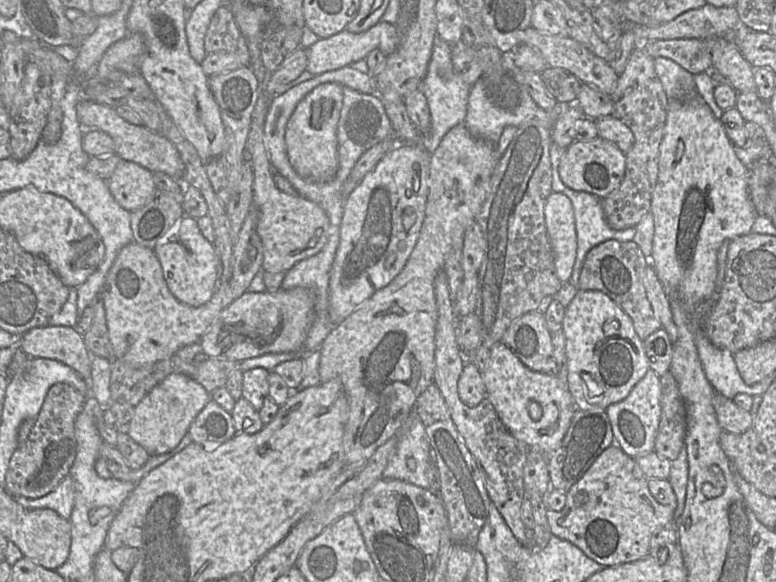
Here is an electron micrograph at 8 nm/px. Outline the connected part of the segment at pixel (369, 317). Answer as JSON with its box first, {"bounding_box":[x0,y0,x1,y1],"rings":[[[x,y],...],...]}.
{"bounding_box":[320,123,501,464],"rings":[[[464,123],[454,126],[445,134],[431,154],[425,219],[406,265],[387,286],[376,291],[347,318],[334,324],[321,343],[320,382],[326,383],[339,378],[348,399],[349,415],[344,436],[346,464],[369,458],[379,446],[396,435],[415,410],[418,396],[434,382],[438,317],[434,280],[438,272],[444,269],[446,257],[451,251],[454,248],[463,248],[467,229],[477,222],[477,215],[501,155],[496,145],[473,138]]]}

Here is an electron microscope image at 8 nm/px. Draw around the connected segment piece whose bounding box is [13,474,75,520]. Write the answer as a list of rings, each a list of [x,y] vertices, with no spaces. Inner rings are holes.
[[[68,474],[52,492],[41,498],[29,499],[22,496],[13,497],[24,508],[51,509],[57,512],[63,519],[70,520],[75,503],[74,482]]]

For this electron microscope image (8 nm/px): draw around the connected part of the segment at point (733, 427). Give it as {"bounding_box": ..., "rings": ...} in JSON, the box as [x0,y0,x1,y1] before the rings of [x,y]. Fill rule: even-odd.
{"bounding_box":[713,391,754,434],"rings":[[[714,391],[713,406],[722,430],[741,434],[752,428],[754,415],[739,408],[732,399]]]}

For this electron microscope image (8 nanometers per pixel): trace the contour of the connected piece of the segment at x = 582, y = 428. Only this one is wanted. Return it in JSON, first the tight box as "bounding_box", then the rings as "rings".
{"bounding_box":[548,409,616,492],"rings":[[[577,409],[561,446],[548,456],[551,489],[561,492],[569,491],[596,458],[611,445],[616,445],[616,440],[606,411],[582,411]]]}

